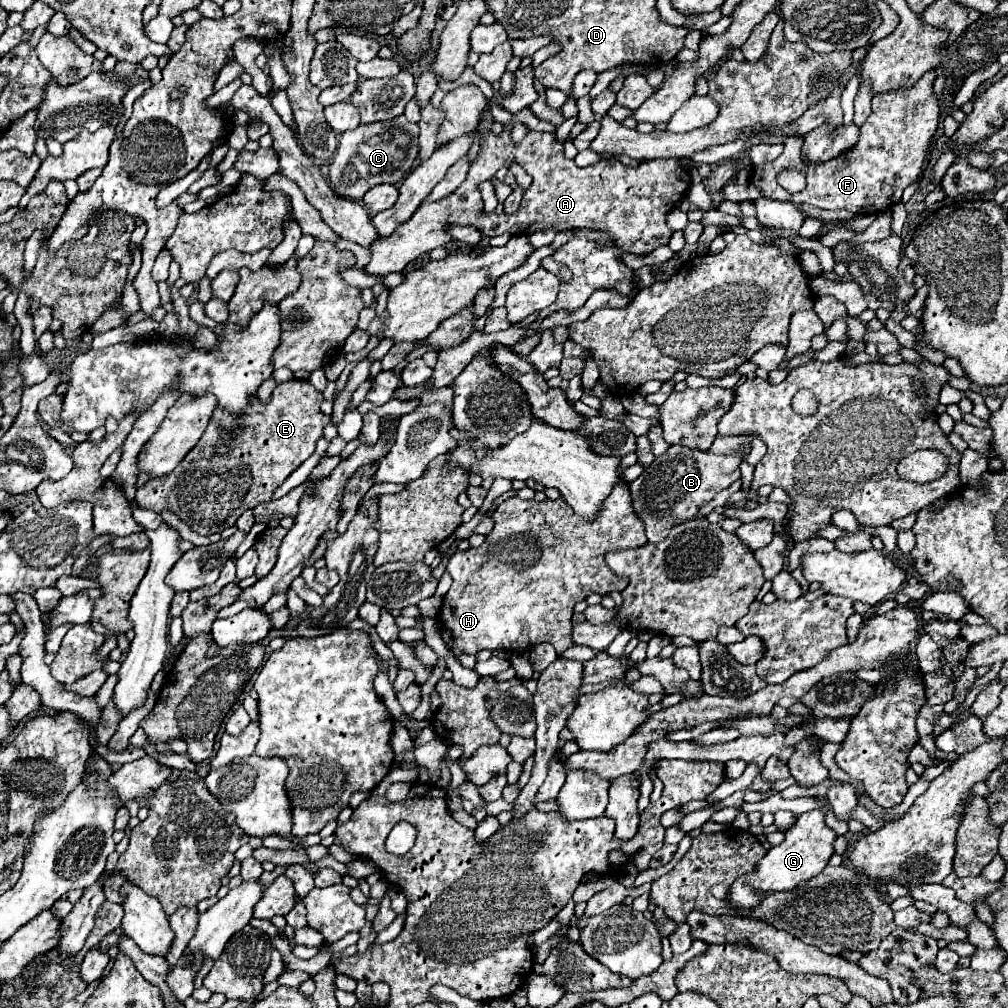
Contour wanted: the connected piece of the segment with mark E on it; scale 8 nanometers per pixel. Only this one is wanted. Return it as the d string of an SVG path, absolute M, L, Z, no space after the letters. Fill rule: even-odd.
M292 379L276 385L268 405L262 405L258 399L252 401L246 411L246 427L230 445L220 443L218 427L228 429L238 419L226 411L214 411L198 445L172 473L150 479L142 485L136 491L136 501L156 513L164 507L174 511L200 535L208 537L224 531L234 525L244 511L258 503L272 501L274 491L286 481L286 477L314 453L322 429L330 423L330 417L320 411L322 401L322 393L308 381Z

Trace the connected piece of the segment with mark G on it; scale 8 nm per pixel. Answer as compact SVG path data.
M816 809L816 811L808 811L808 813L800 815L798 823L786 831L786 839L780 845L772 847L758 861L756 869L738 877L738 881L732 883L730 893L728 893L730 907L736 911L754 911L762 901L760 893L792 891L798 885L804 885L806 881L810 881L814 875L818 875L826 867L828 859L834 853L834 849L832 849L834 839L836 839L836 833L824 823L822 811Z

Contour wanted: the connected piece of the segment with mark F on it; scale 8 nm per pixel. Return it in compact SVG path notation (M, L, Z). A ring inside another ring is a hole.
M928 71L920 77L920 81L910 89L890 91L884 95L876 95L872 101L872 113L866 119L866 123L860 127L860 139L856 147L848 149L840 157L834 157L820 165L806 165L802 161L800 137L790 137L784 143L784 151L778 159L766 165L754 167L750 181L762 189L762 193L770 199L782 199L782 201L796 201L796 203L810 203L820 209L828 211L850 211L850 213L882 213L892 209L900 197L902 191L914 183L924 167L926 149L932 141L932 135L938 129L938 117L940 107L932 93L936 73ZM784 169L802 169L806 171L806 189L796 195L788 195L780 183L778 173Z

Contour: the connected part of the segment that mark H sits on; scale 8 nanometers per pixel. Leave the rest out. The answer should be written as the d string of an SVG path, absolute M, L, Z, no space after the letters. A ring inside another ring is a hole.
M618 481L618 485L612 489L610 497L608 497L608 503L602 505L602 509L598 511L598 515L588 521L584 517L578 517L564 501L522 501L518 497L512 497L512 499L506 499L504 503L498 505L498 509L494 511L494 517L496 517L496 525L494 529L486 535L486 541L480 545L480 547L470 547L466 551L454 551L446 563L446 571L450 573L452 577L452 587L450 591L444 595L444 605L442 605L442 611L440 611L440 621L442 621L442 627L452 635L450 639L450 647L454 651L454 655L476 655L478 651L482 649L490 649L490 651L524 651L524 649L532 649L530 645L540 645L540 643L550 643L554 645L556 653L562 655L568 647L574 645L574 641L570 641L570 629L572 629L572 609L578 601L584 601L590 593L610 593L610 591L624 591L626 589L626 579L622 581L622 577L616 577L606 561L604 561L604 553L608 551L614 551L614 549L626 549L626 547L640 547L646 543L646 535L644 535L644 525L642 521L634 515L634 509L632 509L632 503L630 503L630 493L628 493L628 487Z

